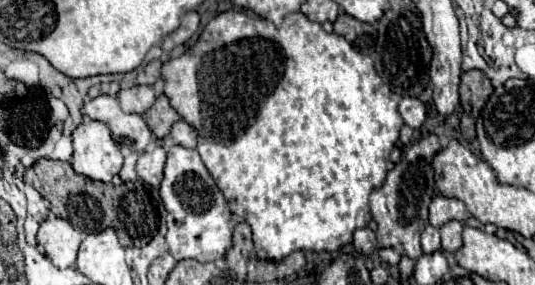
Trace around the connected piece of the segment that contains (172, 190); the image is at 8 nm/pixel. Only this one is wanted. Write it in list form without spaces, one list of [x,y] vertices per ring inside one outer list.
[[[181,145],[169,147],[165,177],[161,181],[159,195],[167,209],[167,249],[177,261],[195,259],[205,263],[227,255],[233,237],[233,213],[229,209],[229,201],[217,189],[213,177],[209,175],[195,149],[187,149]]]

